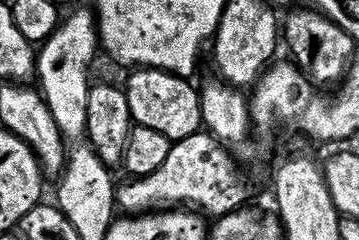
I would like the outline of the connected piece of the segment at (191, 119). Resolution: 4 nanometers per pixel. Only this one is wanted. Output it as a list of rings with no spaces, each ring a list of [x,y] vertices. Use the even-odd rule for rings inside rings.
[[[138,67],[123,84],[125,101],[134,125],[150,128],[174,142],[193,135],[202,127],[201,97],[188,79],[175,76],[159,68]]]

